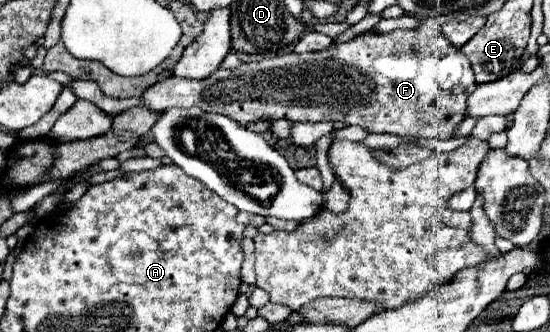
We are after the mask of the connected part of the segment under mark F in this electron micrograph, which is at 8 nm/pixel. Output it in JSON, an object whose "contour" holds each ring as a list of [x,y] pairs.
{"contour":[[[424,18],[420,22],[418,28],[414,30],[394,30],[388,34],[360,34],[358,38],[352,38],[348,42],[342,44],[332,44],[332,48],[320,50],[320,52],[308,52],[308,54],[284,54],[284,56],[274,56],[268,60],[258,60],[258,62],[244,62],[234,70],[216,70],[214,74],[210,74],[204,80],[190,80],[190,78],[164,78],[160,82],[156,82],[152,88],[148,88],[142,98],[144,98],[144,106],[152,108],[152,110],[168,110],[168,108],[192,108],[198,106],[202,112],[214,112],[214,114],[222,114],[228,116],[240,124],[248,124],[248,122],[258,122],[258,120],[280,120],[286,118],[292,124],[296,122],[344,122],[348,126],[360,126],[368,132],[374,134],[392,134],[398,136],[402,140],[416,140],[416,138],[438,138],[438,140],[450,140],[456,134],[456,128],[460,126],[460,122],[466,118],[466,102],[468,96],[472,94],[472,88],[476,88],[476,80],[474,80],[474,72],[472,66],[468,62],[468,58],[464,56],[464,52],[460,48],[456,48],[442,32],[442,24],[440,20],[434,18]]]}

